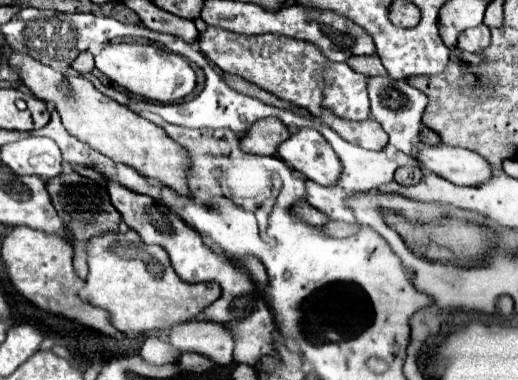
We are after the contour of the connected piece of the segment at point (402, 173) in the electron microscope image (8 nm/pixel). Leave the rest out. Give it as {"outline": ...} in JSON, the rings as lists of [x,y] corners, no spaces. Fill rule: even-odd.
{"outline":[[[414,166],[398,168],[394,174],[394,180],[402,186],[414,186],[420,182],[420,178],[422,178],[422,172],[420,172],[420,168],[414,168]]]}

